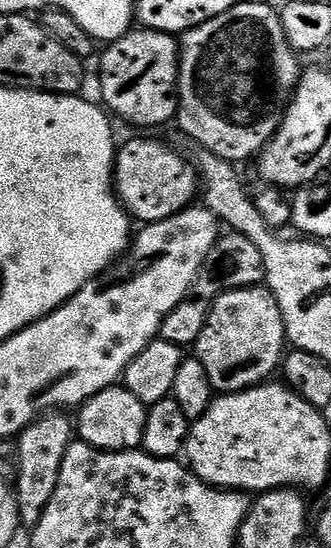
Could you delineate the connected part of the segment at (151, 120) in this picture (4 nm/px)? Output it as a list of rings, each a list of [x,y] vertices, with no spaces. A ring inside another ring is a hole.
[[[132,29],[104,51],[107,52],[103,56],[98,56],[97,72],[103,94],[102,106],[112,116],[120,115],[135,127],[163,127],[176,118],[179,110],[179,43],[176,36],[166,35],[163,31]]]

